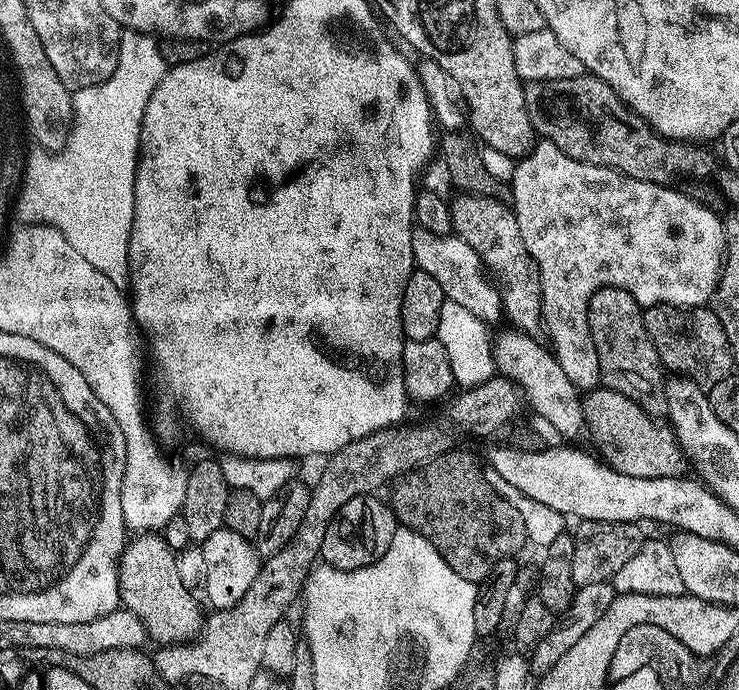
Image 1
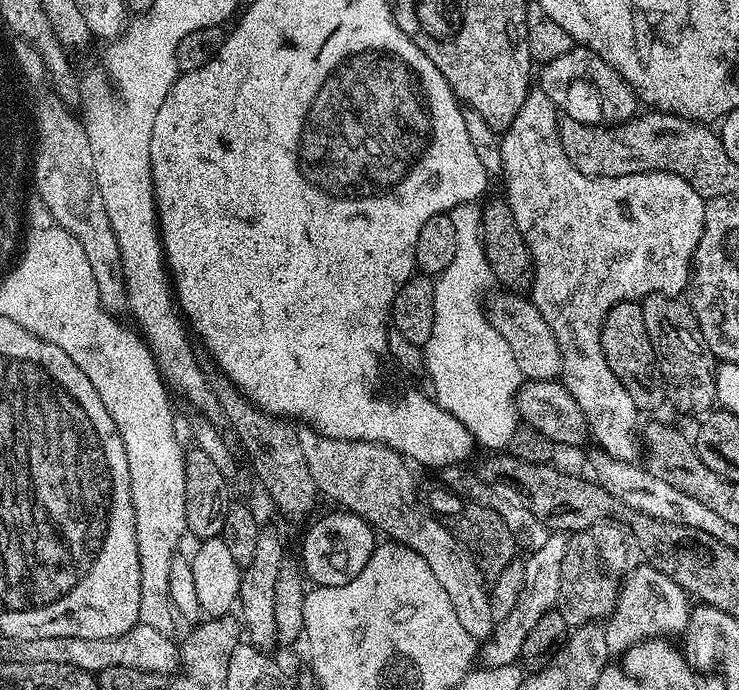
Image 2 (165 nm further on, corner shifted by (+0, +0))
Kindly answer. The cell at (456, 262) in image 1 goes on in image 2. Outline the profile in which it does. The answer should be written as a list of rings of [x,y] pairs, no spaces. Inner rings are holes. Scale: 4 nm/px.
[[[497,291],[497,296],[489,295],[486,300],[488,320],[506,338],[506,346],[514,354],[514,363],[518,366],[521,377],[529,380],[555,380],[561,375],[560,351],[558,342],[546,326],[546,318],[538,314],[538,310],[532,305],[527,295],[514,292]]]

